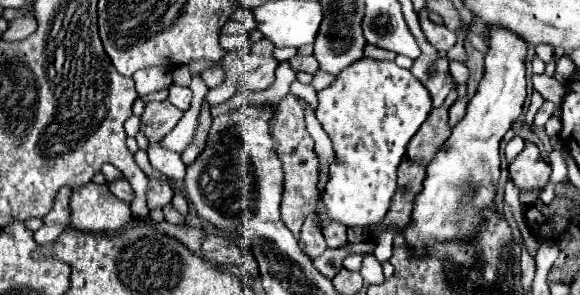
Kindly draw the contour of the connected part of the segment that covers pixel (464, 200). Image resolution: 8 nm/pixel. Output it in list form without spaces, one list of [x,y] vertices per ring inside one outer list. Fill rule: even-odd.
[[[490,25],[488,55],[484,59],[484,77],[476,95],[468,103],[468,111],[454,127],[450,139],[428,165],[422,193],[414,201],[412,223],[404,229],[404,237],[414,245],[412,255],[422,257],[424,247],[436,241],[470,237],[476,233],[482,207],[494,207],[494,187],[500,177],[500,141],[512,123],[520,117],[526,101],[526,41],[510,29]]]

